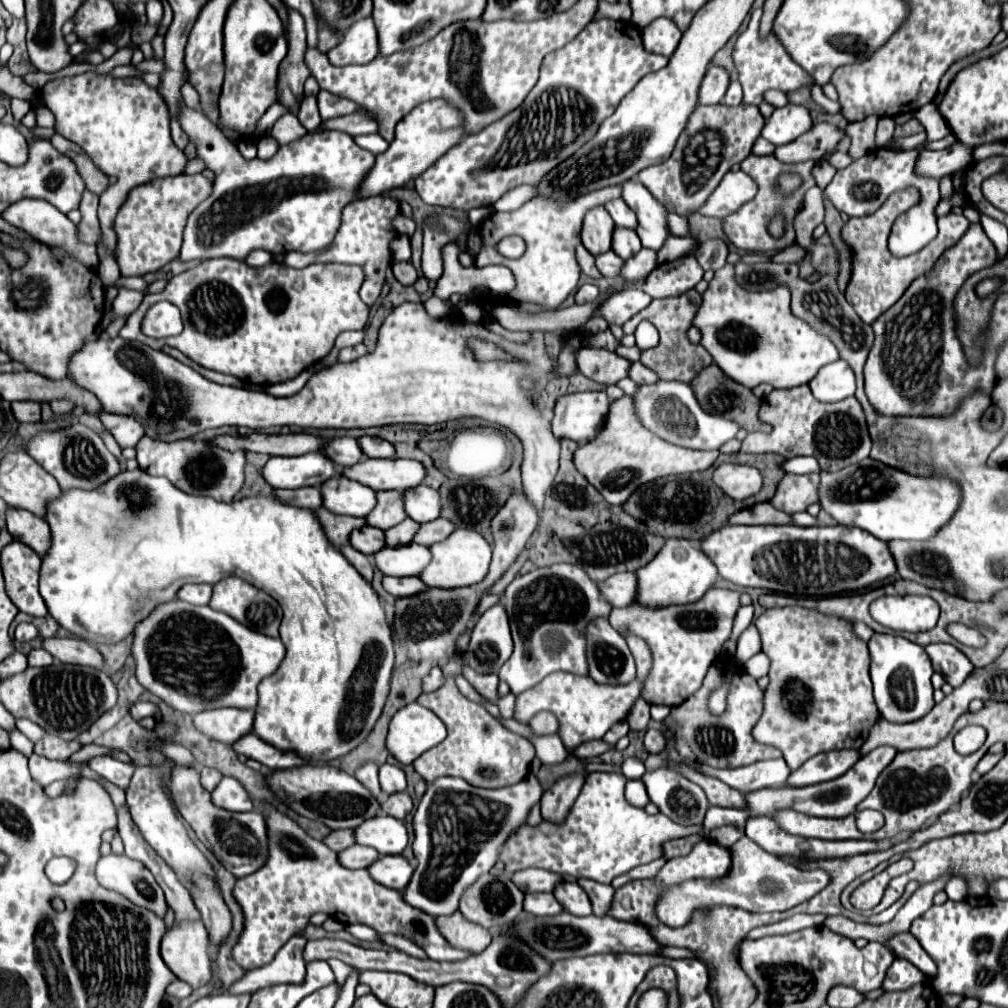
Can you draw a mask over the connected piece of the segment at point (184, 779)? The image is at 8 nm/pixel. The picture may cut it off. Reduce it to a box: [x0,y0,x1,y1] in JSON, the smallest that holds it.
[171,766,267,878]

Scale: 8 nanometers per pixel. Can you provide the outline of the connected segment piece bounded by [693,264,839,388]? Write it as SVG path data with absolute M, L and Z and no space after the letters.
M725 264L703 292L703 302L693 318L693 326L701 332L699 344L731 380L743 382L747 388L763 382L773 388L807 384L821 366L835 362L839 354L831 340L791 314L789 298L791 294L785 286L773 292L747 292L737 284L733 264Z

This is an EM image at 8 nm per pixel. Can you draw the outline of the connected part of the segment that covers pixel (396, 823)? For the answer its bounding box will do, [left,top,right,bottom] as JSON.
[353,814,409,854]

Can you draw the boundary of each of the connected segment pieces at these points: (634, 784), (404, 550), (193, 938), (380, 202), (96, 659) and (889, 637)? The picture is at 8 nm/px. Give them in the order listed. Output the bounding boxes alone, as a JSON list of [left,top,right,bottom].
[[625,780,649,806],[373,544,429,576],[161,922,213,990],[283,196,399,304],[41,638,103,668],[869,634,933,724]]

